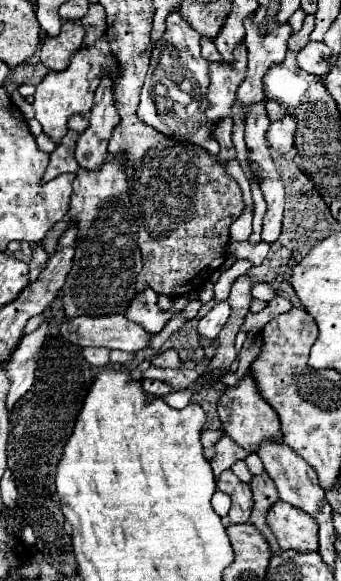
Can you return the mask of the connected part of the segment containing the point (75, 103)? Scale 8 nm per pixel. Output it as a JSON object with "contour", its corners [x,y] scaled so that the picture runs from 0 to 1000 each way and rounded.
{"contour":[[[305,60],[287,67],[287,74],[276,81],[258,84],[235,84],[229,91],[211,95],[211,108],[194,122],[147,122],[111,146],[106,146],[106,160],[100,160],[100,191],[106,191],[106,205],[123,215],[123,225],[164,246],[176,250],[182,236],[199,225],[199,205],[211,198],[252,198],[270,188],[270,170],[276,170],[276,157],[293,146],[293,136],[305,129],[340,136],[346,126],[346,112],[340,112],[340,98],[323,91],[323,77],[317,77],[323,64]]]}

